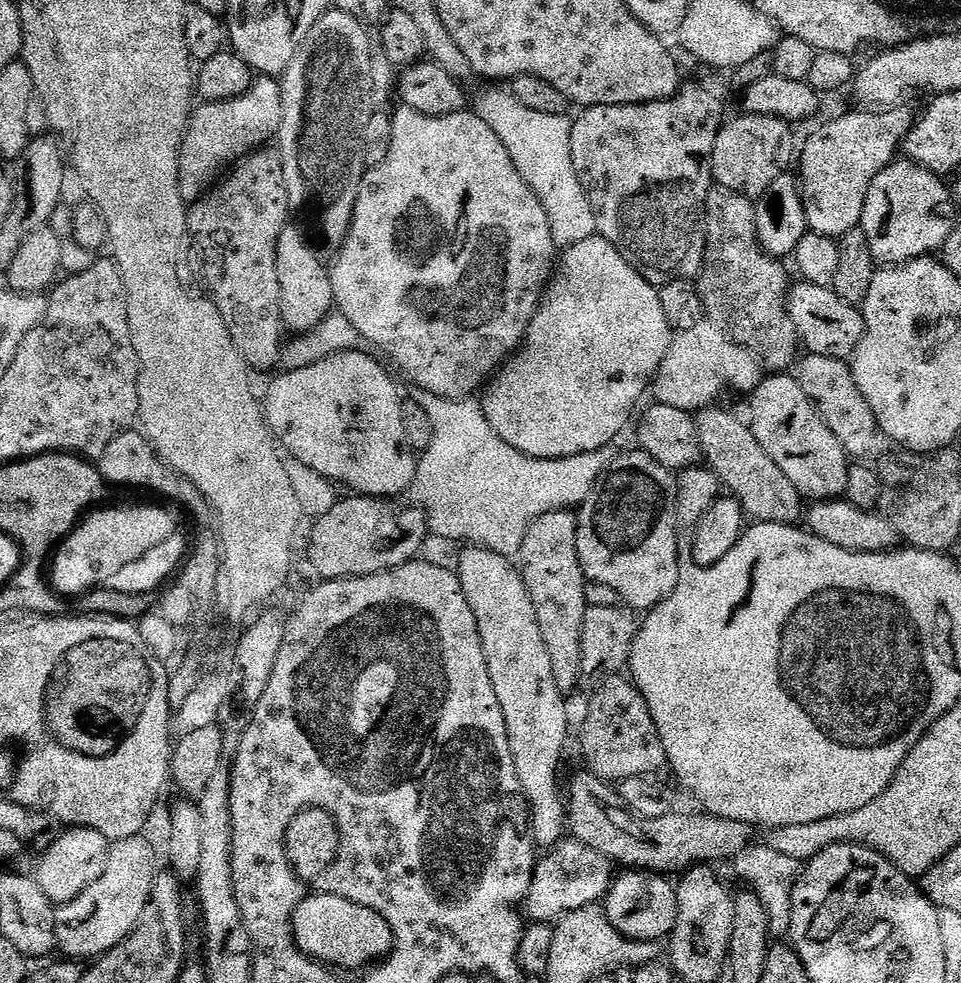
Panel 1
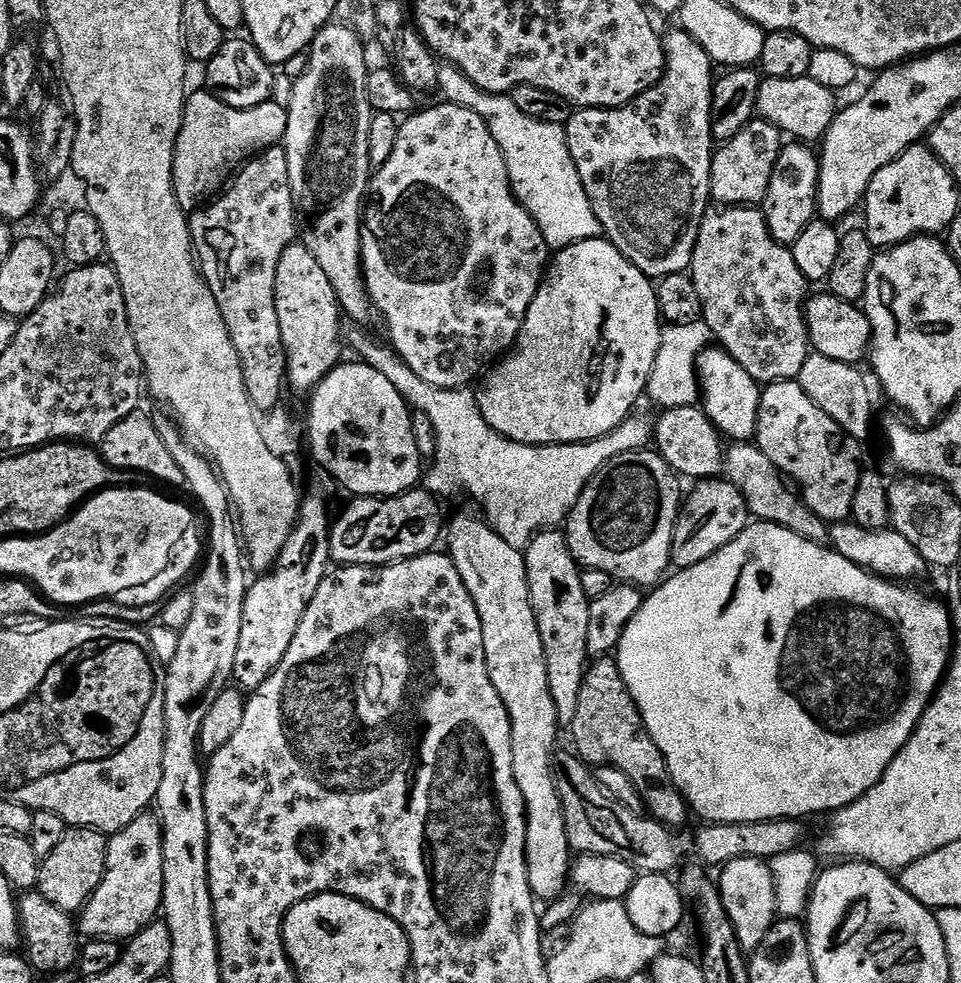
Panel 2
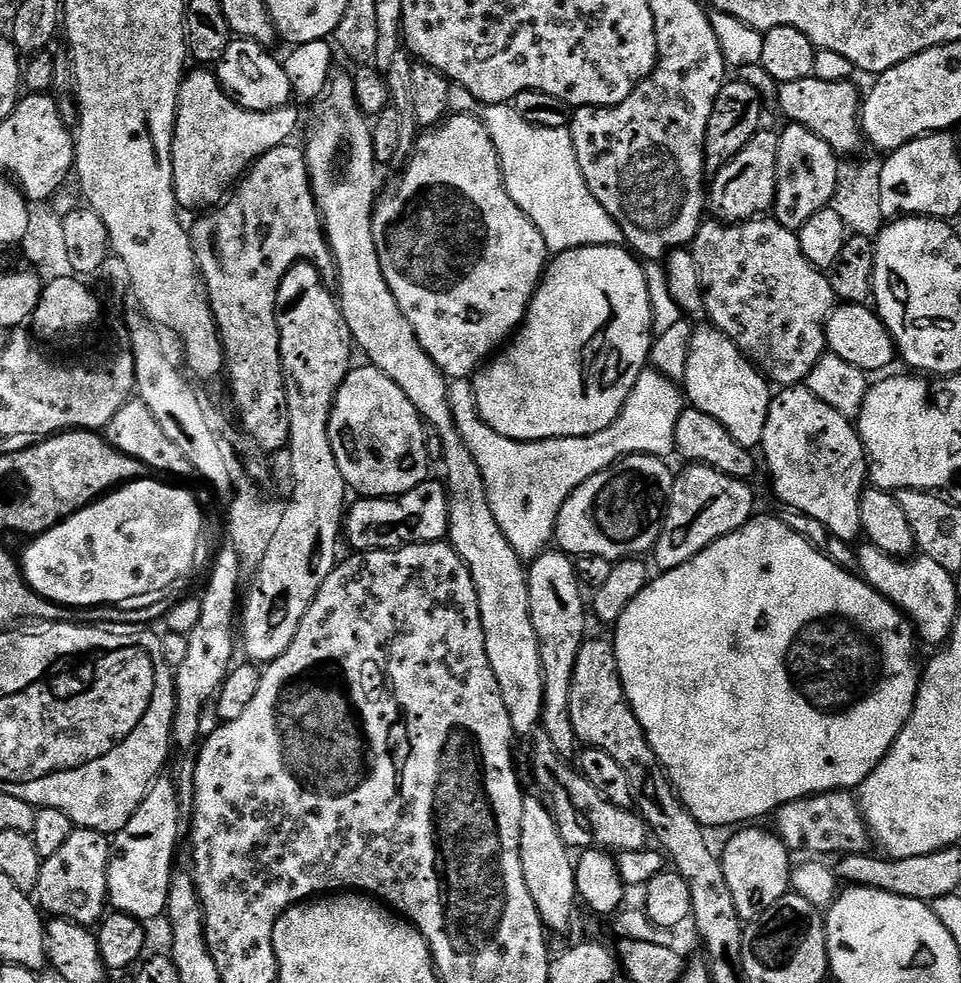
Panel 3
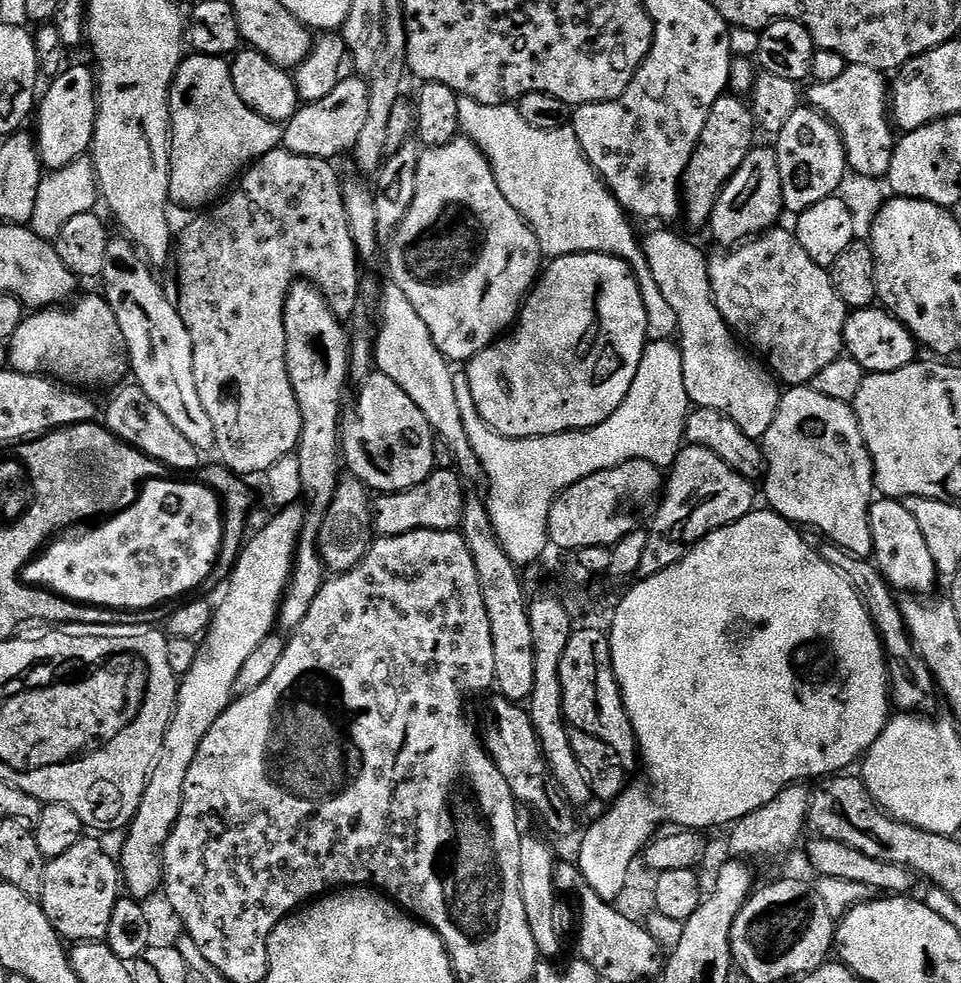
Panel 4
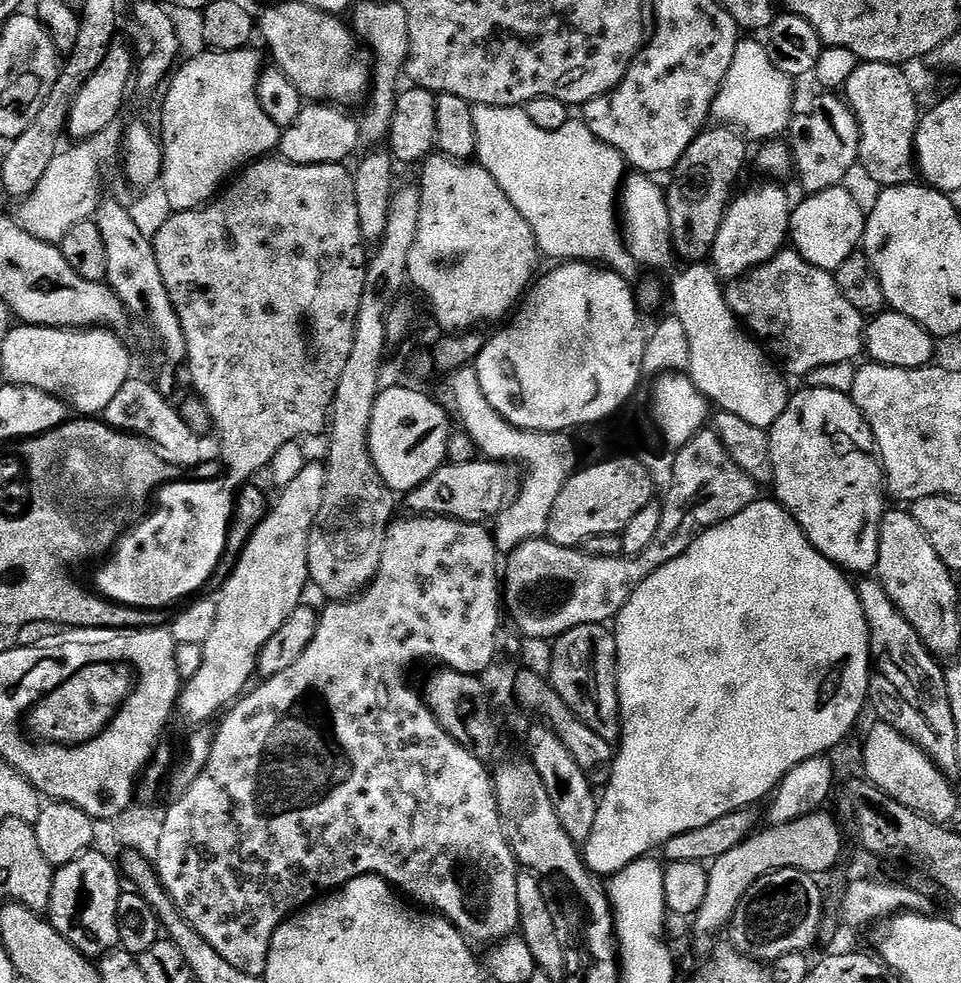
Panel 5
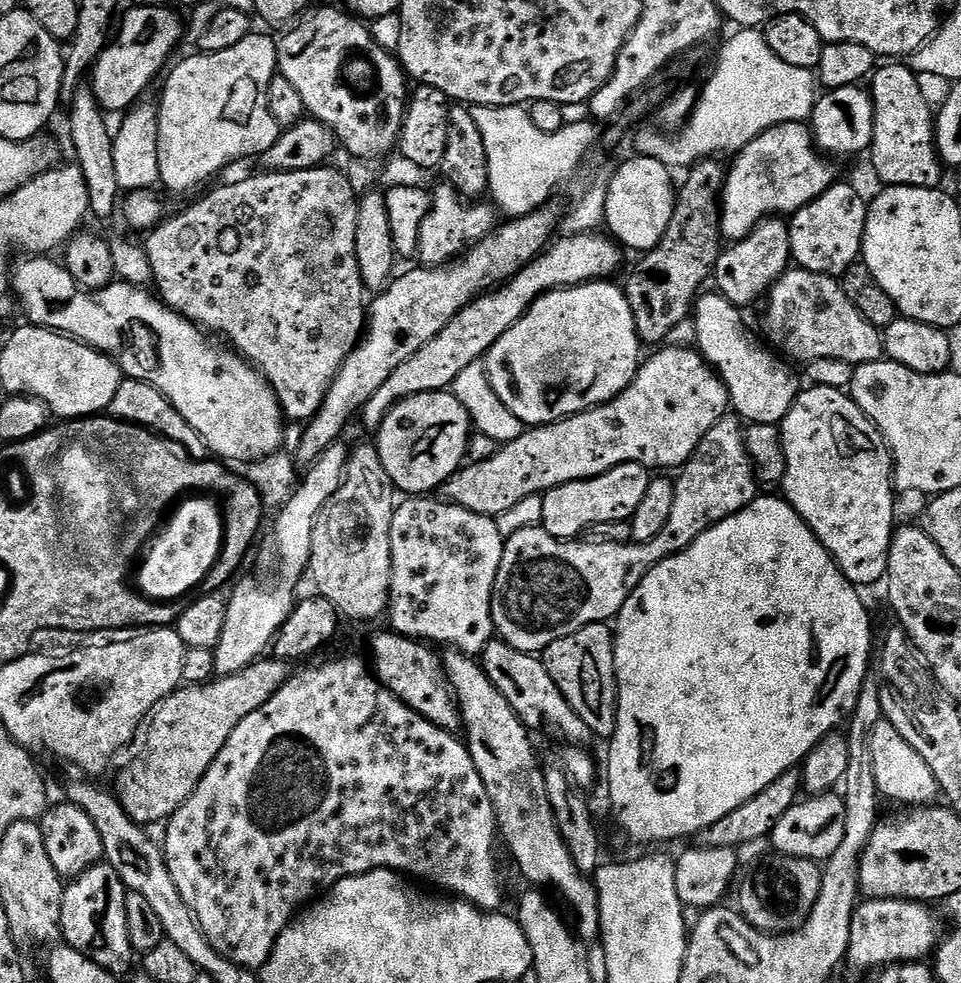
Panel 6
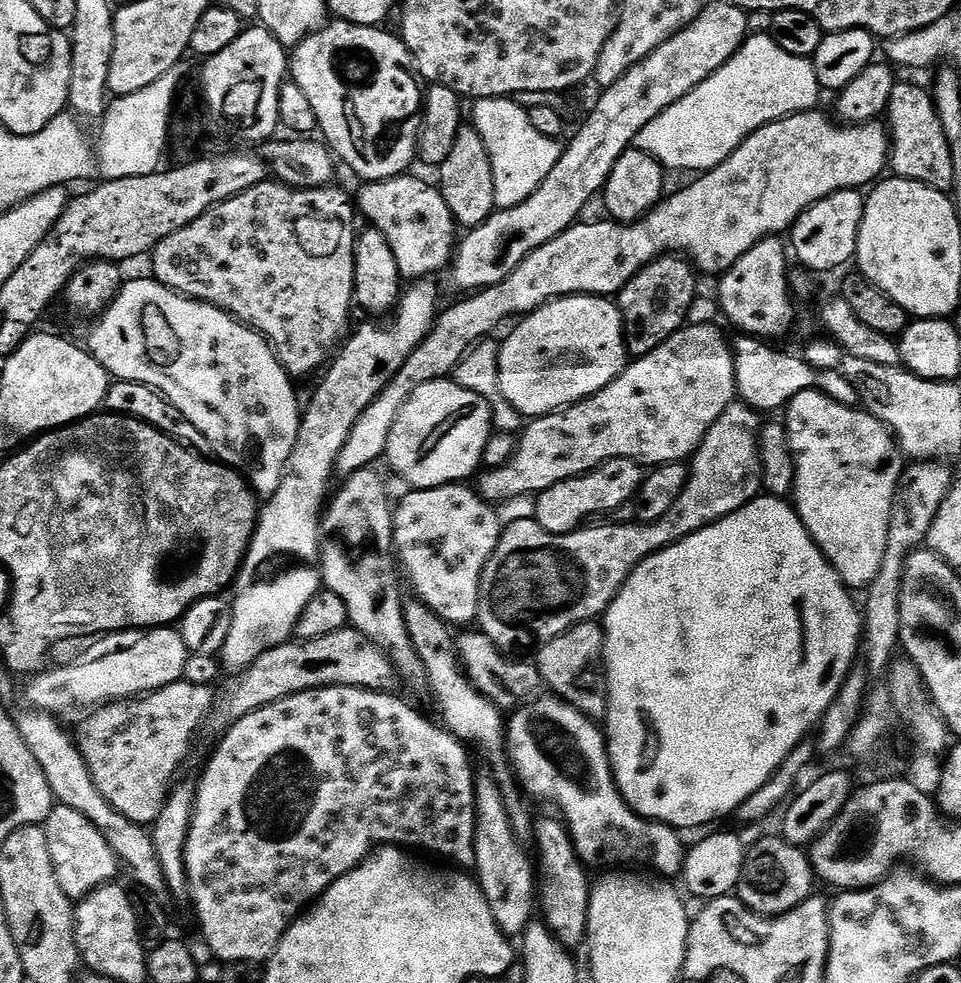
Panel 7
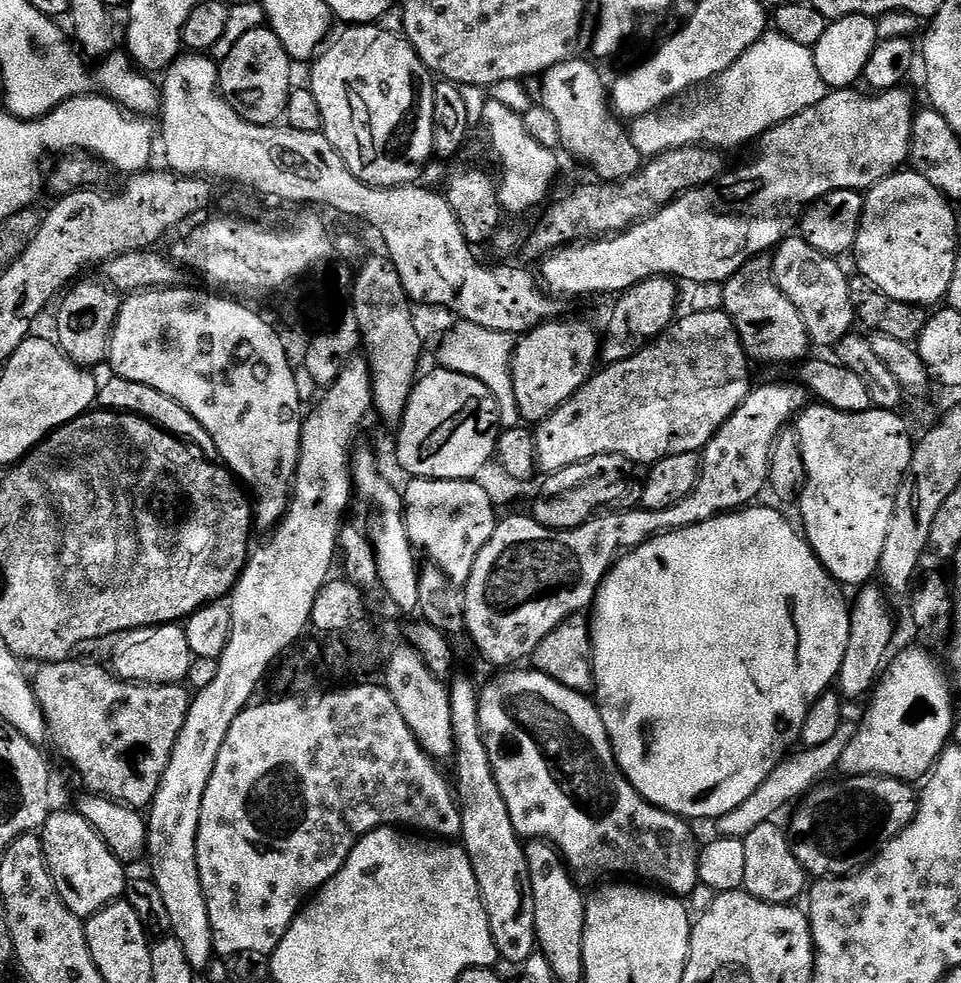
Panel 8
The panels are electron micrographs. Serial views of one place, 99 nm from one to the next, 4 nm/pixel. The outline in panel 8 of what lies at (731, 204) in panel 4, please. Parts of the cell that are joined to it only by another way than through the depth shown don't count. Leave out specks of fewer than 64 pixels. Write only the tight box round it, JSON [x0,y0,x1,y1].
[722,255,809,365]

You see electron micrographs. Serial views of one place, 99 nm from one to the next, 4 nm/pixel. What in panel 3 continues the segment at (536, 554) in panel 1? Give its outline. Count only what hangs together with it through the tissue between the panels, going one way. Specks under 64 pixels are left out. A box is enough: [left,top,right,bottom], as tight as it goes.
[526,550,589,758]

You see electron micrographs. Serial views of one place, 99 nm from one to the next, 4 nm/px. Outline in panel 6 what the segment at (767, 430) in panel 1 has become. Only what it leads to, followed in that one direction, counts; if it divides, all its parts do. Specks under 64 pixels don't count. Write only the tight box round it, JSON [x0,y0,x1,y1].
[779,386,898,586]

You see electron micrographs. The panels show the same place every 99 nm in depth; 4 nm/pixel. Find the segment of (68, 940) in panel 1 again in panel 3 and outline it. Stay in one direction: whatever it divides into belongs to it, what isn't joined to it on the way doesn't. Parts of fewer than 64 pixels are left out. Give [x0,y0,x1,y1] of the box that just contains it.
[108,779,182,922]

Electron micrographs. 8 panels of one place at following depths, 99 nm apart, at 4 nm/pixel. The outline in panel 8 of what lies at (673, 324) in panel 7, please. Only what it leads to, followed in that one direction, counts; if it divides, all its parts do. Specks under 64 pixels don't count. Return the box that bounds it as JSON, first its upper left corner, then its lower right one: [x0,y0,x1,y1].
[599,276,682,365]

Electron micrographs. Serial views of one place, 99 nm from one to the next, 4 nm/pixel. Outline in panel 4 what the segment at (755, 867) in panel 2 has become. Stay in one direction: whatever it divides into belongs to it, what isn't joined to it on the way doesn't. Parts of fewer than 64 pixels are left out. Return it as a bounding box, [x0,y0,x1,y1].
[728,783,813,858]

